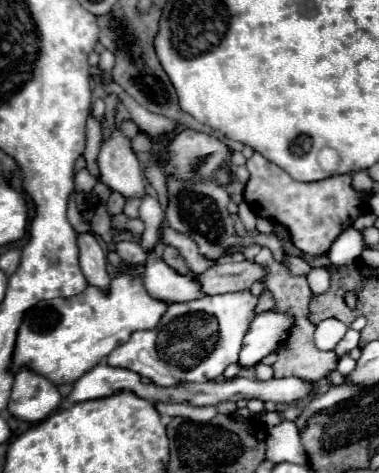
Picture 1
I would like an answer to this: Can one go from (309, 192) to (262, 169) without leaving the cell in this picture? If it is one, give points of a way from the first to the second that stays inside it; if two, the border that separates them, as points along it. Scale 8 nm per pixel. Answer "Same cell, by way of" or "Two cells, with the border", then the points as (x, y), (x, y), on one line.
Same cell, by way of (284, 190)

